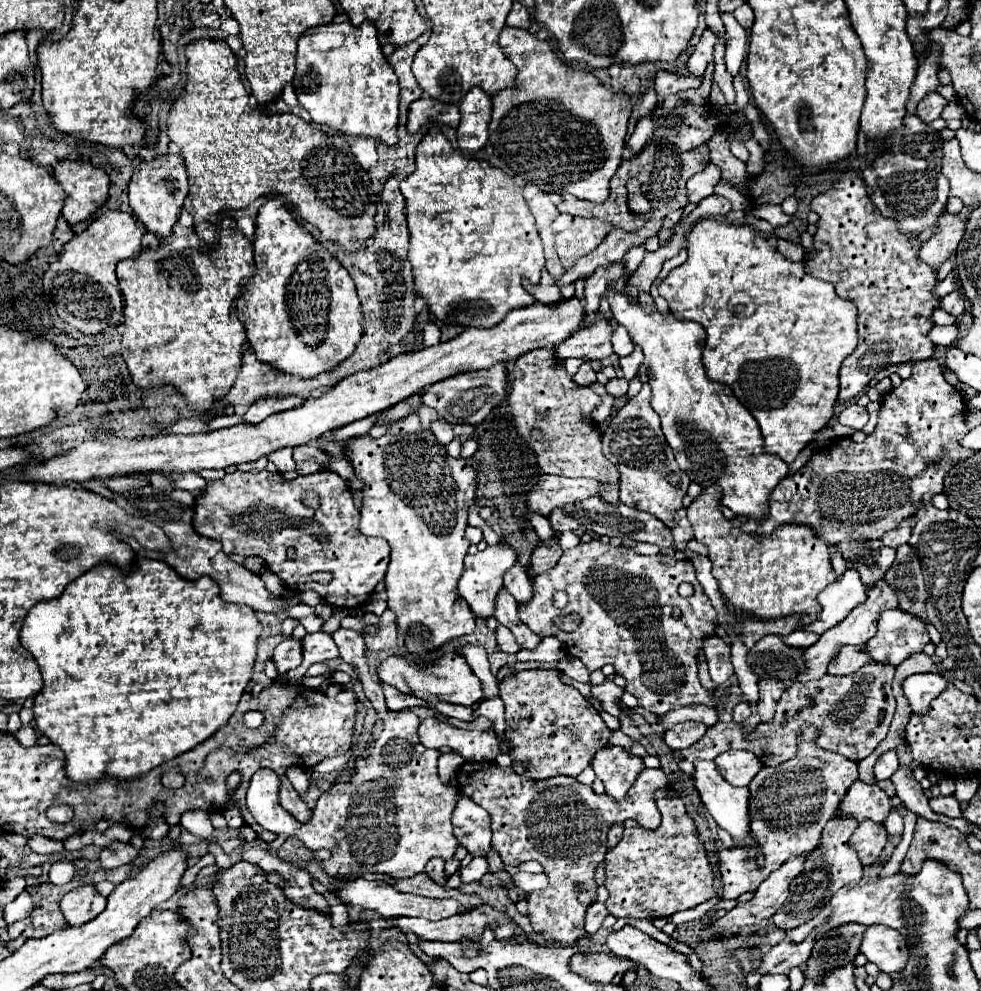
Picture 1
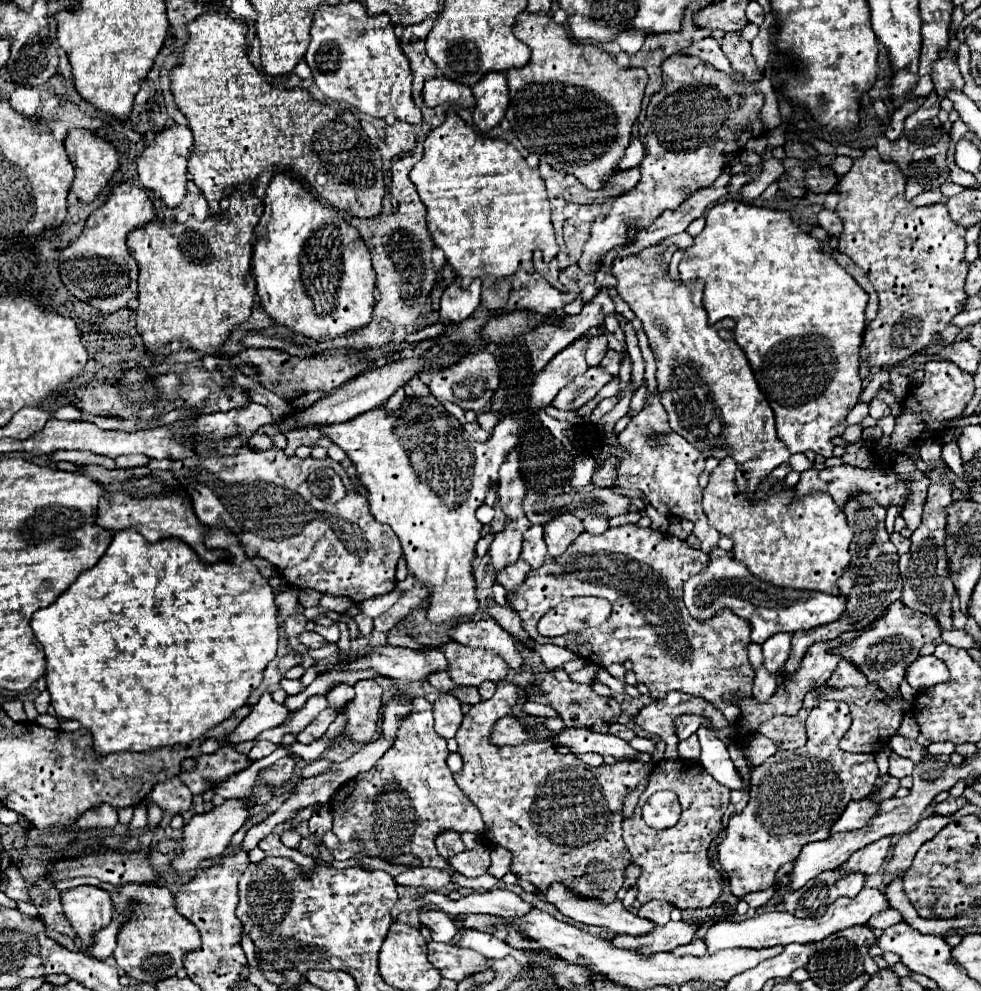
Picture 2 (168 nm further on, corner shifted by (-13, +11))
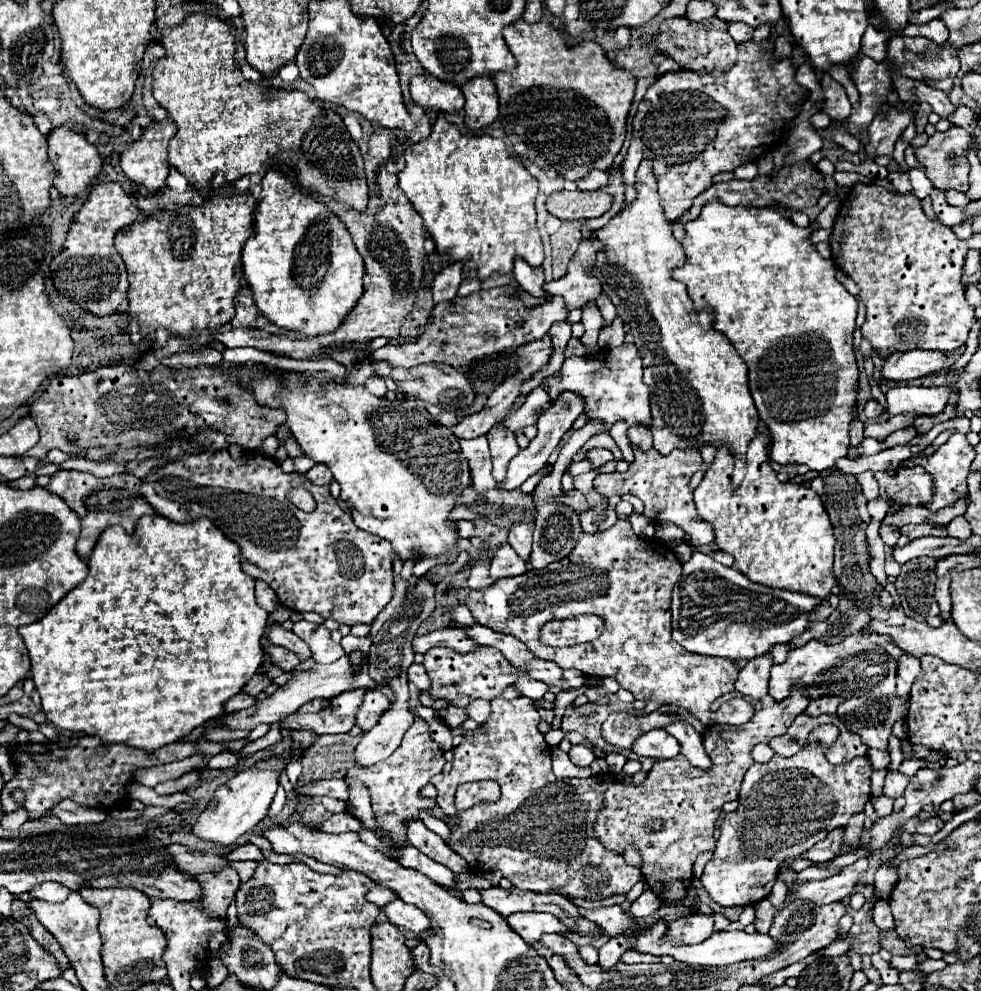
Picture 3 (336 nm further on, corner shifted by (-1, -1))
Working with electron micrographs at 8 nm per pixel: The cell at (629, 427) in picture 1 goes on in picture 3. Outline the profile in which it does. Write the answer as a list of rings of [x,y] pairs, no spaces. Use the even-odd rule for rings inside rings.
[[[632,446],[632,448],[634,448],[636,460],[630,464],[628,472],[596,476],[594,490],[606,498],[624,496],[624,494],[632,494],[632,496],[640,498],[644,502],[646,518],[650,518],[652,522],[658,522],[658,520],[674,522],[690,536],[692,546],[704,546],[704,544],[714,542],[714,530],[710,524],[706,524],[698,516],[698,510],[692,500],[692,490],[688,486],[692,474],[702,464],[702,456],[698,454],[698,450],[692,450],[692,448],[690,450],[672,450],[668,456],[660,456],[654,448],[650,452],[642,452],[636,446]]]

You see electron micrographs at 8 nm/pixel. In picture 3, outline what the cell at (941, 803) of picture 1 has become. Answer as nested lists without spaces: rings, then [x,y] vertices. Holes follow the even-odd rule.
[[[932,816],[932,818],[928,818],[928,820],[918,822],[916,832],[918,832],[918,834],[936,834],[936,832],[938,832],[942,826],[944,826],[944,822],[942,822],[940,818]]]

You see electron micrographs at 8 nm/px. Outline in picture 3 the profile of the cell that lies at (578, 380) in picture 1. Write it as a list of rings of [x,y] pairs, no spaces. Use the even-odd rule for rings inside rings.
[[[566,392],[560,400],[556,400],[556,404],[552,404],[546,410],[544,416],[540,416],[540,420],[538,420],[538,436],[528,444],[526,450],[520,450],[520,454],[510,460],[506,478],[502,482],[502,490],[516,490],[516,488],[520,488],[526,482],[526,478],[530,478],[532,474],[536,474],[548,462],[550,454],[554,452],[554,448],[558,446],[558,442],[562,440],[562,436],[572,428],[574,420],[582,414],[582,406],[584,406],[584,402],[574,392]]]

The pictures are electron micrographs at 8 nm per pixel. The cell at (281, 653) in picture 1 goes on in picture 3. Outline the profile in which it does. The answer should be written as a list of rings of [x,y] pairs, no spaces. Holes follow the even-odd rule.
[[[256,674],[256,676],[252,676],[252,680],[248,680],[248,682],[244,684],[242,692],[246,692],[248,696],[256,696],[256,694],[260,694],[268,684],[270,684],[270,680],[268,680],[264,674]]]

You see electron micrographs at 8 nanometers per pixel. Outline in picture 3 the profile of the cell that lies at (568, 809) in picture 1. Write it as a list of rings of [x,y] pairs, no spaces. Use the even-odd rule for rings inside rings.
[[[496,698],[492,704],[492,716],[488,724],[482,724],[484,732],[476,732],[474,738],[462,740],[458,748],[454,748],[452,770],[448,774],[438,774],[430,782],[438,790],[436,804],[440,810],[456,820],[456,826],[450,826],[450,838],[446,844],[460,854],[474,872],[488,872],[494,866],[502,870],[504,878],[508,878],[520,890],[532,892],[558,892],[562,896],[578,896],[586,900],[604,900],[614,894],[628,894],[630,888],[642,880],[640,868],[632,868],[626,864],[624,856],[618,852],[606,850],[592,832],[592,822],[596,820],[596,812],[604,800],[604,794],[598,792],[600,782],[612,782],[612,776],[594,776],[588,780],[580,778],[556,778],[552,772],[550,746],[544,740],[544,734],[538,730],[540,714],[536,710],[534,700],[516,698],[502,700]],[[472,780],[494,780],[502,788],[500,802],[486,806],[472,806],[468,810],[456,810],[454,794],[456,788],[464,782]]]

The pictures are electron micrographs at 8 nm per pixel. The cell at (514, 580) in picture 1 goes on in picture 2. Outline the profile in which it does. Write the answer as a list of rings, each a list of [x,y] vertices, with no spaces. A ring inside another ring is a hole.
[[[532,526],[526,532],[520,556],[522,556],[522,560],[526,560],[530,564],[532,570],[538,570],[544,564],[546,544],[544,544],[544,538],[542,538],[542,526]]]

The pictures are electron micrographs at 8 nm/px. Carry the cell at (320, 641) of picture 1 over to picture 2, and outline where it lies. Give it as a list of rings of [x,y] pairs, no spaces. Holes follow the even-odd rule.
[[[302,632],[300,634],[300,642],[304,646],[308,646],[308,648],[322,648],[322,646],[326,646],[326,640],[320,634],[316,634],[316,632]]]

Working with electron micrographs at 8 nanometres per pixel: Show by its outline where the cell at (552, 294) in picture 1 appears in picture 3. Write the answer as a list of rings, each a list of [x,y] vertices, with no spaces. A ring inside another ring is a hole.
[[[516,258],[514,264],[514,280],[532,296],[544,296],[544,272],[542,268],[534,268],[526,264],[522,258]]]

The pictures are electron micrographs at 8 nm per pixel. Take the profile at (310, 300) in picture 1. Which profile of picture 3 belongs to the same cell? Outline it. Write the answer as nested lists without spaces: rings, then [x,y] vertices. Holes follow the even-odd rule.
[[[270,168],[262,178],[262,192],[254,214],[254,234],[244,244],[242,264],[258,310],[272,324],[304,336],[334,332],[362,296],[364,262],[346,226],[332,210],[326,208],[322,200],[302,194],[278,168]]]

